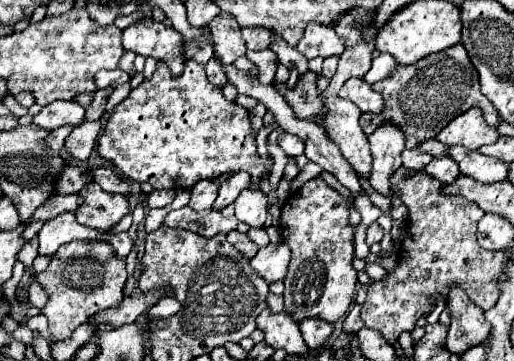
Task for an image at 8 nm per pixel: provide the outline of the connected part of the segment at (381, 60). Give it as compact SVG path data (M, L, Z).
M381 53L379 57L375 57L375 59L373 59L373 65L371 65L371 69L363 75L363 81L377 83L379 79L385 79L385 77L391 73L391 69L393 69L395 65L397 65L397 61L395 61L395 59L391 59L389 55Z

